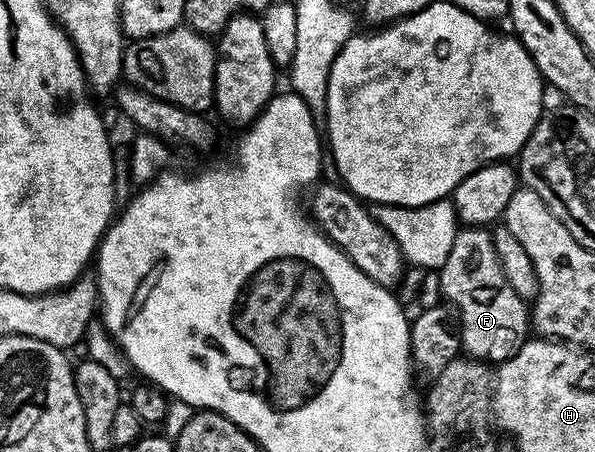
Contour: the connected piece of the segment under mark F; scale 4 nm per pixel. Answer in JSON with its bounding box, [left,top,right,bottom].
[438,227,530,359]

